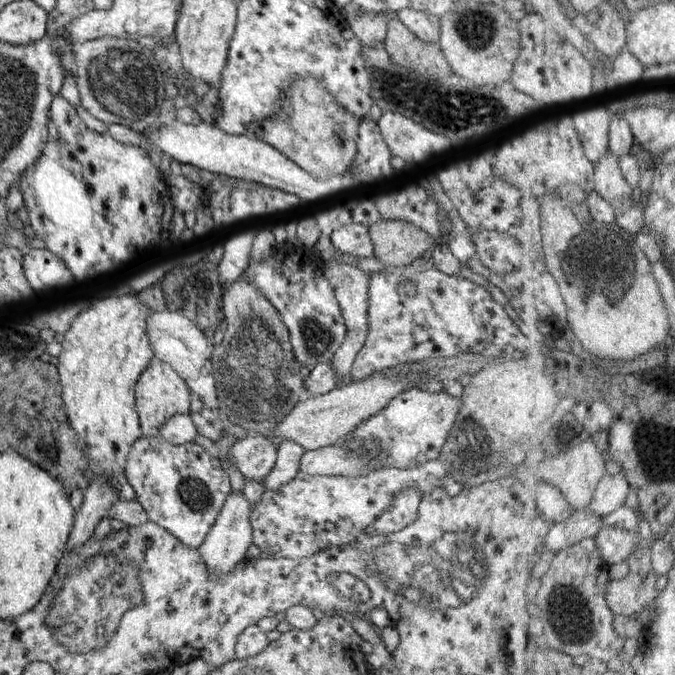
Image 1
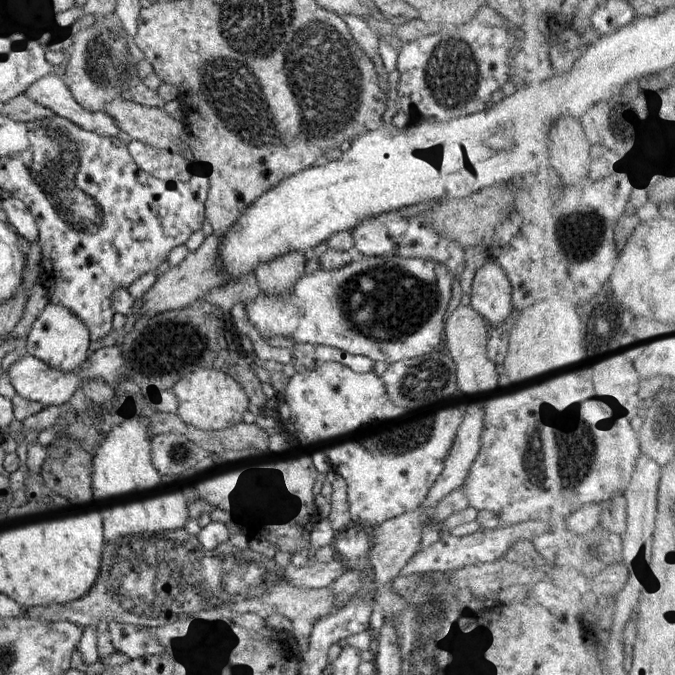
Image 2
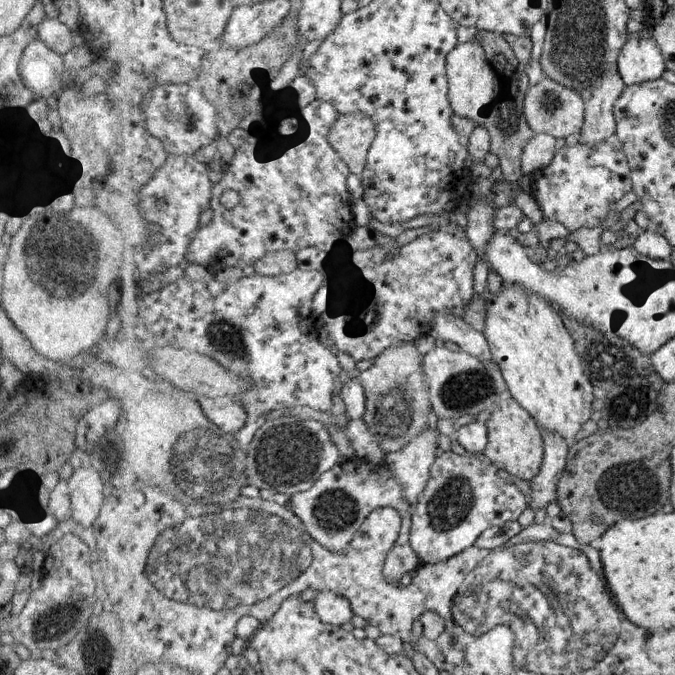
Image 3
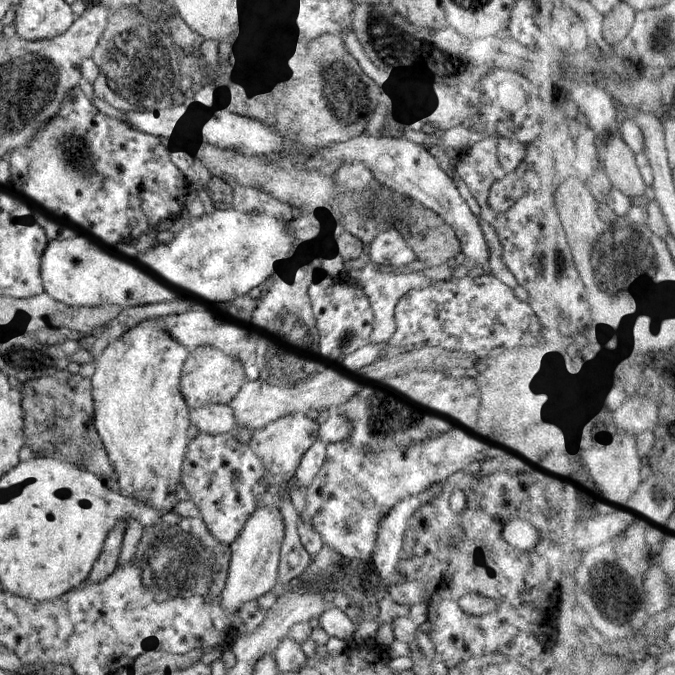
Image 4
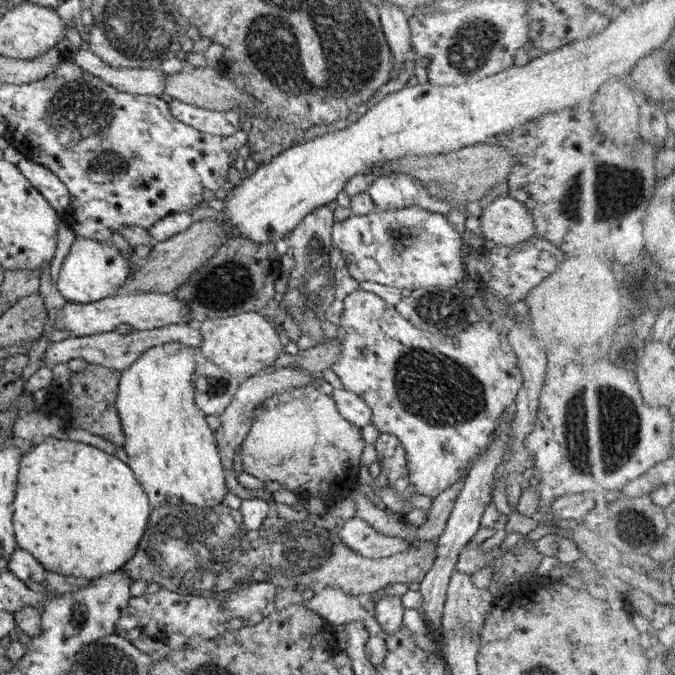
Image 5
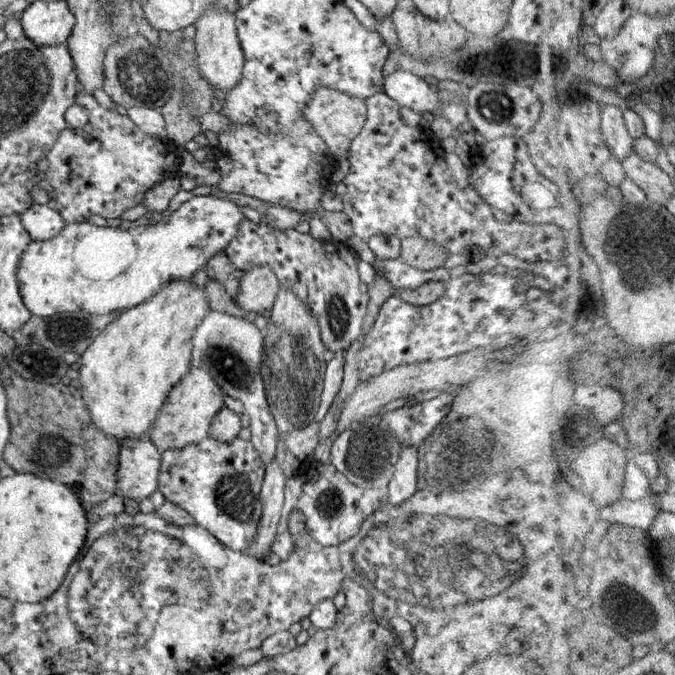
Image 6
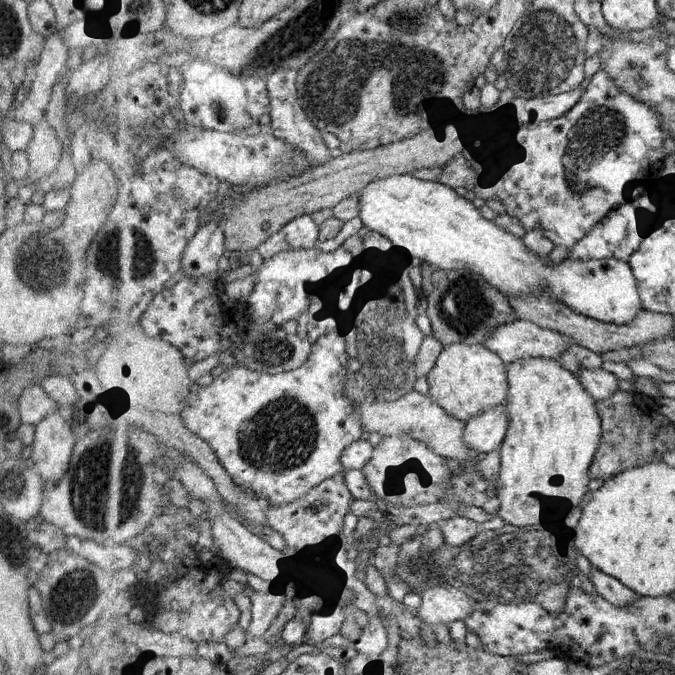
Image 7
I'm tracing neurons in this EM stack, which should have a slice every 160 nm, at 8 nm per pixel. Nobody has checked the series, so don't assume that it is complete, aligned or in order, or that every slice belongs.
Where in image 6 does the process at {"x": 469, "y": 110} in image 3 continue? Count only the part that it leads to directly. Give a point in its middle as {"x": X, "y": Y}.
{"x": 218, "y": 54}

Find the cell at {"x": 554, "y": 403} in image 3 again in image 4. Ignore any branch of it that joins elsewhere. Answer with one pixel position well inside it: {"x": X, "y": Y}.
{"x": 140, "y": 413}

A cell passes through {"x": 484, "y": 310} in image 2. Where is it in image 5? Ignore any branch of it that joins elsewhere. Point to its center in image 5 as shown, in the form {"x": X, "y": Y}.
{"x": 505, "y": 222}

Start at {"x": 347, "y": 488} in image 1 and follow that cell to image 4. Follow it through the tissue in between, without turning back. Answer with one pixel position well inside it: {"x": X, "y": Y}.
{"x": 347, "y": 500}

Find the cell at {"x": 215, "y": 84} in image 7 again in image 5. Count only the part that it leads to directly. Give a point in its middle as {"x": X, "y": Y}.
{"x": 472, "y": 44}

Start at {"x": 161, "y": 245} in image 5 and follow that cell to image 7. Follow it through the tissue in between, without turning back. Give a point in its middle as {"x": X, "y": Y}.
{"x": 594, "y": 335}

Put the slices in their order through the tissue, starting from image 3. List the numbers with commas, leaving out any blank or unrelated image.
3, 6, 1, 4, 7, 5, 2

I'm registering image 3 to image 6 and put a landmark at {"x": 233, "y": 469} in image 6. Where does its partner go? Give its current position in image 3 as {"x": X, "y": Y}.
{"x": 460, "y": 483}

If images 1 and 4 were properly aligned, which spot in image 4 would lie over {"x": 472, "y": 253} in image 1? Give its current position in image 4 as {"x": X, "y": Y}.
{"x": 498, "y": 253}

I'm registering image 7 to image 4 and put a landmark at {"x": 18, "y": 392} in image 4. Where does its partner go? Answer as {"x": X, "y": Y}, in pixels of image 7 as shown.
{"x": 673, "y": 408}

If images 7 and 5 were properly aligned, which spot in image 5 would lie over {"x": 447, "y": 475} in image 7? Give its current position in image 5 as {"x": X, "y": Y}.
{"x": 263, "y": 441}

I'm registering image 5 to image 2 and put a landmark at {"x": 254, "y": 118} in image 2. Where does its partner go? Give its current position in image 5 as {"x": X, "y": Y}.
{"x": 288, "y": 73}

